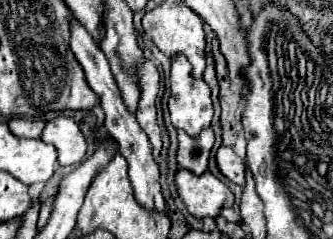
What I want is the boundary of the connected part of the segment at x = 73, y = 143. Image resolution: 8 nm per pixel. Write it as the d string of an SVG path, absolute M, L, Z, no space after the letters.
M53 117L47 121L41 139L57 147L59 165L77 165L85 157L87 141L71 117Z

